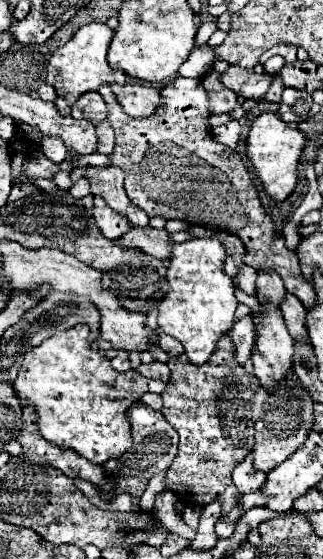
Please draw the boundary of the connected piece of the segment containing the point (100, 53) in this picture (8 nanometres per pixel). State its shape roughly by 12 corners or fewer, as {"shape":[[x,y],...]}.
{"shape":[[87,23],[51,53],[47,83],[73,105],[101,83],[125,83],[107,63],[113,29]]}

